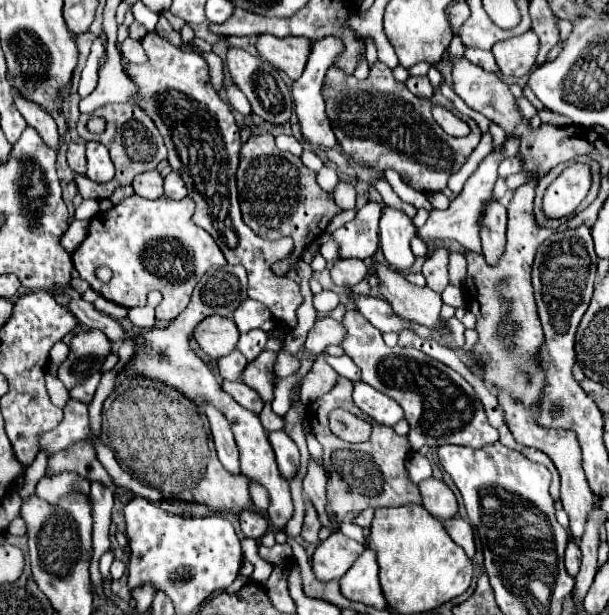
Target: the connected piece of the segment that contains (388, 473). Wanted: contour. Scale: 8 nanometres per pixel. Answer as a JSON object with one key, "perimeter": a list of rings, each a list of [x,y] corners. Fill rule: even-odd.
{"perimeter":[[[344,377],[338,379],[338,385],[330,393],[318,397],[314,403],[310,403],[306,407],[306,415],[310,419],[312,433],[324,449],[322,463],[330,471],[328,485],[326,485],[326,493],[328,493],[326,511],[328,511],[328,515],[334,517],[338,523],[344,523],[344,521],[352,523],[356,519],[356,515],[368,507],[376,509],[376,507],[402,507],[402,505],[410,505],[410,503],[418,505],[420,491],[410,481],[410,477],[406,473],[406,457],[410,453],[408,439],[396,435],[392,427],[374,423],[370,441],[360,443],[360,445],[346,443],[346,441],[338,439],[336,435],[332,435],[328,429],[328,413],[336,407],[348,407],[352,413],[358,413],[360,417],[370,419],[362,409],[358,409],[354,405],[352,383]]]}

